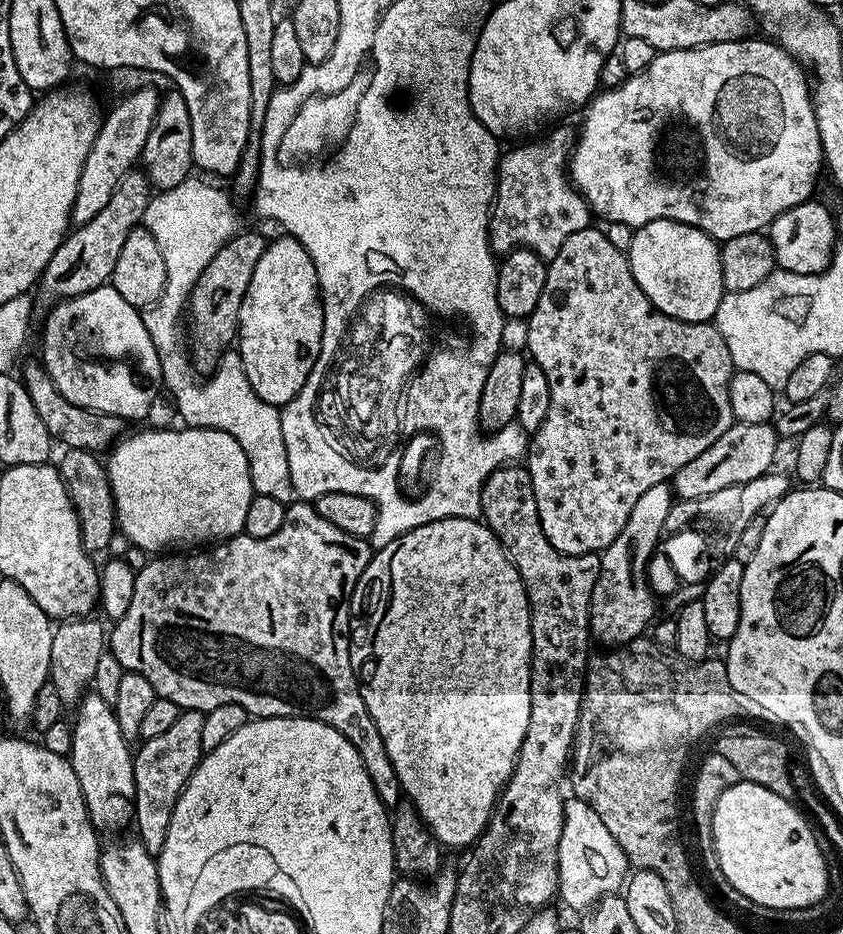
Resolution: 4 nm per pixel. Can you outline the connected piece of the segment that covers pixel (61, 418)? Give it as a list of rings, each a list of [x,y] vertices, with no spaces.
[[[36,362],[36,364],[26,365],[22,383],[30,394],[30,402],[34,402],[34,410],[38,410],[38,418],[42,418],[46,430],[52,435],[52,439],[57,445],[104,454],[125,435],[126,422],[121,416],[91,412],[74,406],[74,402],[70,402],[70,398],[62,398],[62,394],[54,386],[50,374],[44,369],[43,363]]]

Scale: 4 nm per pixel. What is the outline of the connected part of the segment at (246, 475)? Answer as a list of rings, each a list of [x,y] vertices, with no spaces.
[[[179,427],[148,428],[133,436],[125,435],[106,456],[119,535],[148,554],[200,550],[241,535],[254,495],[246,454],[234,437],[218,428]]]

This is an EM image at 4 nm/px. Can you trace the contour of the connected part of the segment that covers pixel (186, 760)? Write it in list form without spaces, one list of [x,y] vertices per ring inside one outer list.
[[[181,711],[180,717],[159,738],[143,741],[134,752],[134,805],[135,835],[152,856],[159,857],[166,846],[166,830],[170,830],[170,818],[174,818],[174,806],[202,755],[202,722],[204,713]]]

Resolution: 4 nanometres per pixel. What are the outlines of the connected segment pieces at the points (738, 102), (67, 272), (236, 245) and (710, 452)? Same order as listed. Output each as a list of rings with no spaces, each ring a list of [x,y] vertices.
[[[745,38],[743,40],[731,40],[730,42],[718,42],[717,44],[707,44],[701,48],[683,48],[682,50],[674,50],[673,52],[661,52],[656,55],[654,62],[650,62],[650,66],[645,72],[634,72],[629,75],[620,86],[601,91],[592,97],[587,105],[588,113],[584,116],[584,125],[581,126],[580,132],[578,128],[578,139],[575,141],[570,157],[570,180],[577,192],[583,196],[589,209],[597,217],[600,216],[604,222],[612,221],[614,223],[625,223],[626,226],[633,230],[641,228],[643,224],[649,224],[655,220],[673,220],[674,222],[682,222],[694,226],[698,230],[705,232],[707,236],[712,237],[717,242],[723,242],[730,238],[738,238],[738,234],[750,234],[751,232],[764,232],[769,224],[774,222],[774,218],[778,218],[778,214],[782,214],[786,210],[790,210],[799,204],[807,204],[813,199],[812,191],[816,188],[816,175],[822,172],[825,167],[824,151],[822,150],[822,142],[818,138],[818,130],[816,129],[816,115],[814,114],[814,106],[810,95],[810,80],[806,75],[805,69],[799,60],[792,53],[787,52],[785,48],[780,47],[779,43],[768,40],[752,40],[753,38]]]
[[[143,170],[127,172],[118,182],[114,194],[110,194],[110,202],[106,202],[99,214],[94,214],[90,222],[77,224],[65,236],[64,241],[54,250],[50,262],[44,267],[42,285],[55,298],[81,296],[95,288],[105,287],[114,274],[114,266],[118,263],[118,253],[126,242],[130,230],[141,227],[144,211],[148,209],[148,201],[152,199],[154,189],[148,180],[148,173]]]
[[[237,231],[220,247],[218,254],[210,258],[210,266],[202,270],[194,290],[188,296],[186,332],[190,337],[193,365],[201,373],[215,372],[221,356],[229,351],[231,344],[228,343],[237,339],[242,298],[246,298],[246,286],[250,286],[250,278],[254,278],[254,266],[258,266],[258,258],[262,258],[268,246],[269,241],[264,240],[260,232]]]
[[[733,422],[698,458],[686,462],[682,470],[678,470],[670,481],[670,487],[679,499],[697,500],[710,494],[718,494],[718,490],[726,490],[726,486],[745,484],[773,467],[772,459],[776,456],[778,437],[771,423],[737,424]]]

